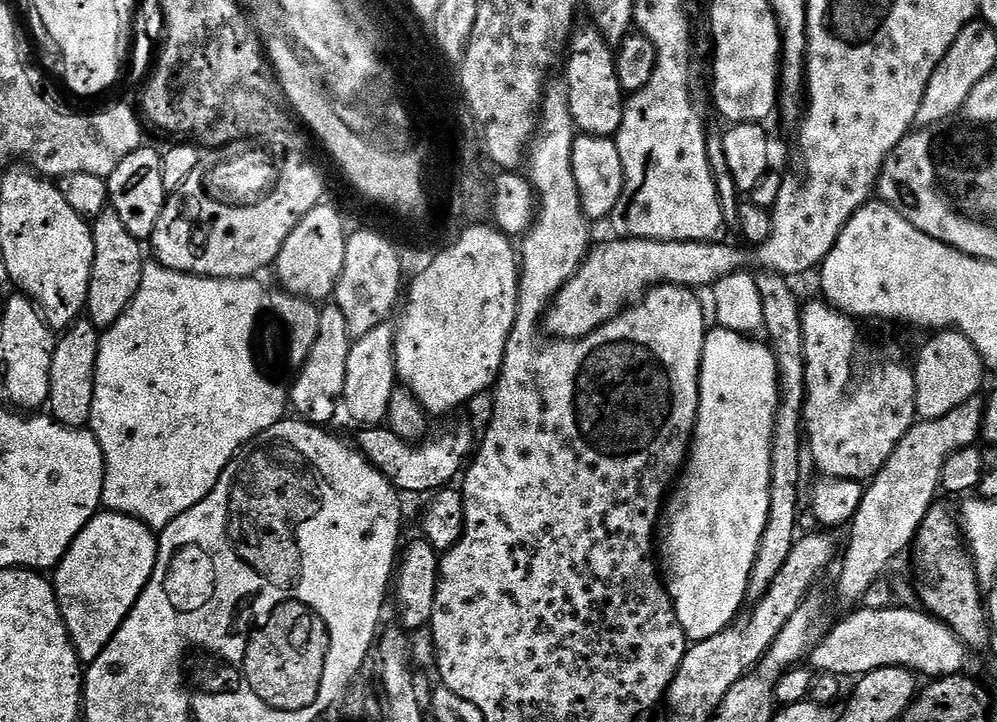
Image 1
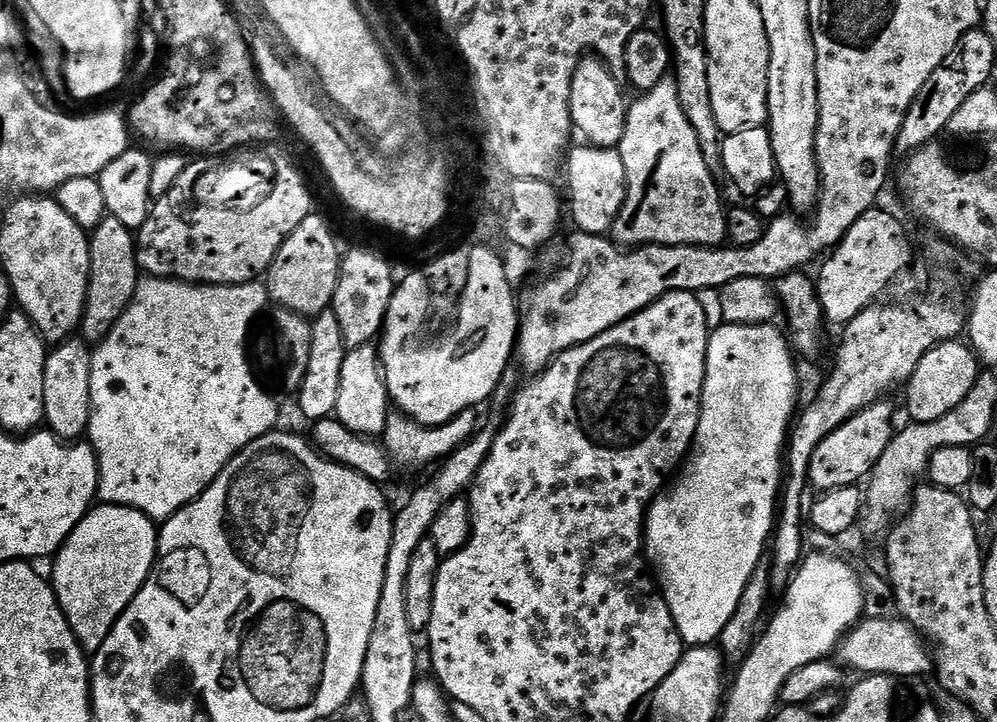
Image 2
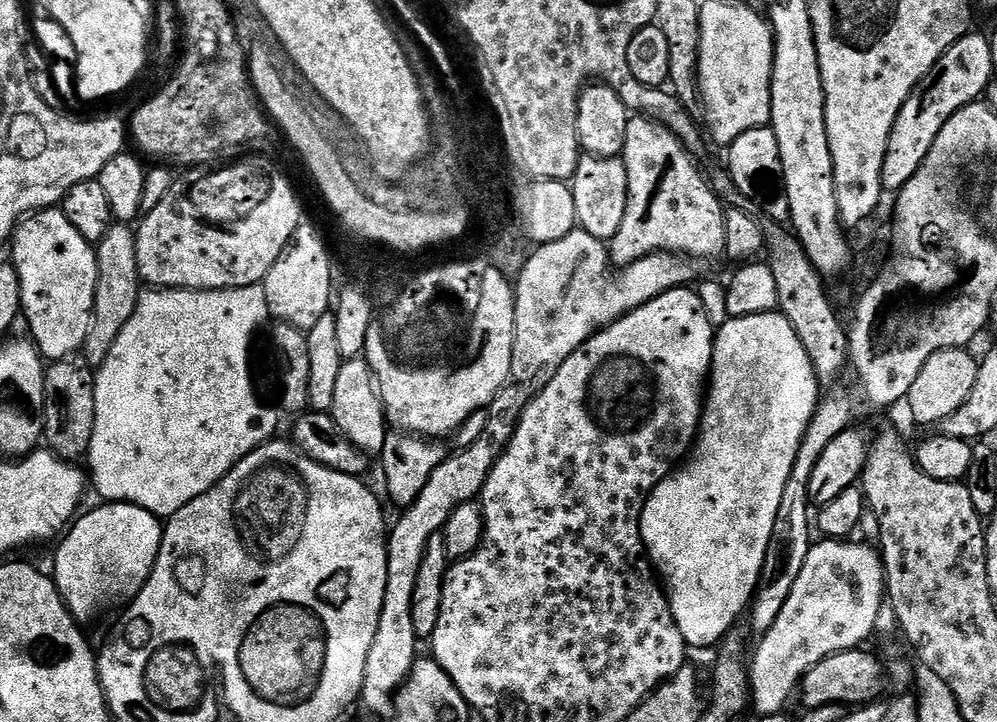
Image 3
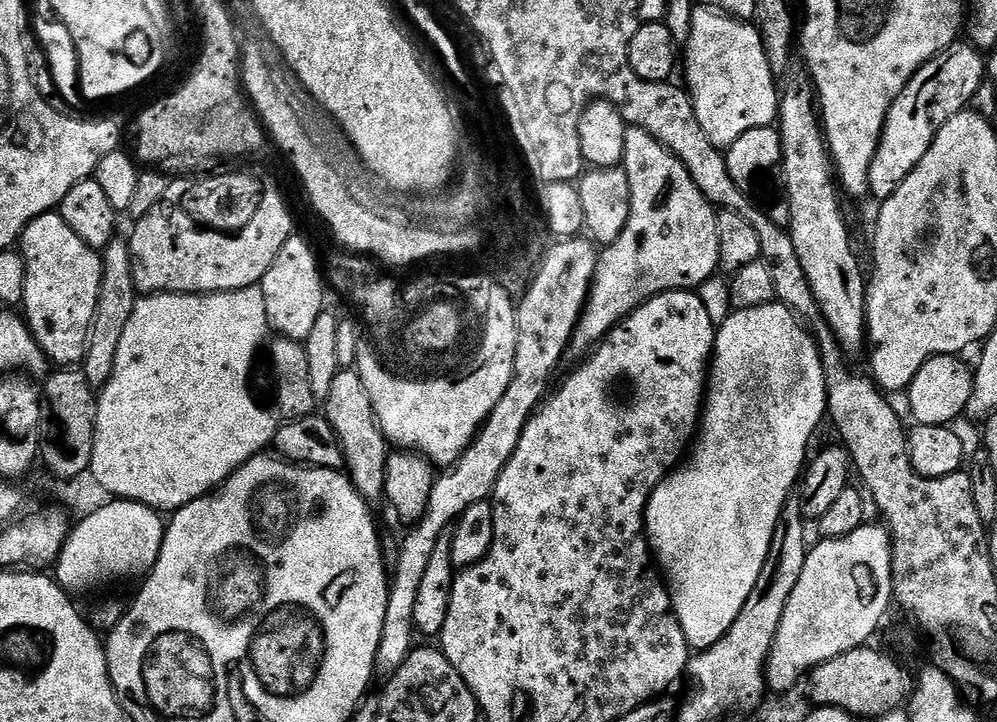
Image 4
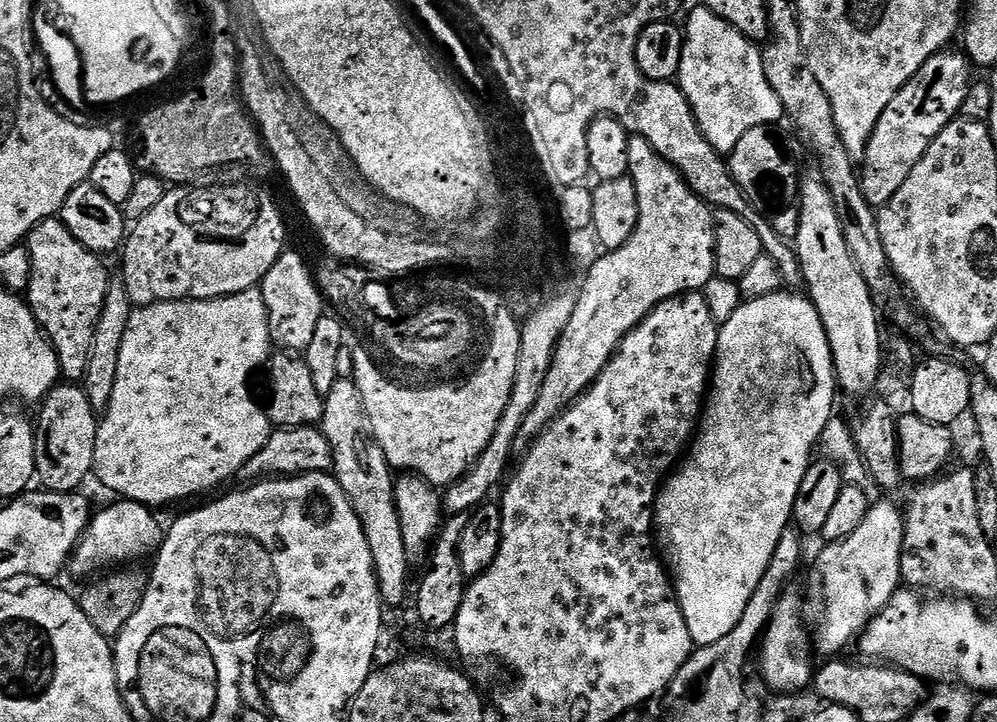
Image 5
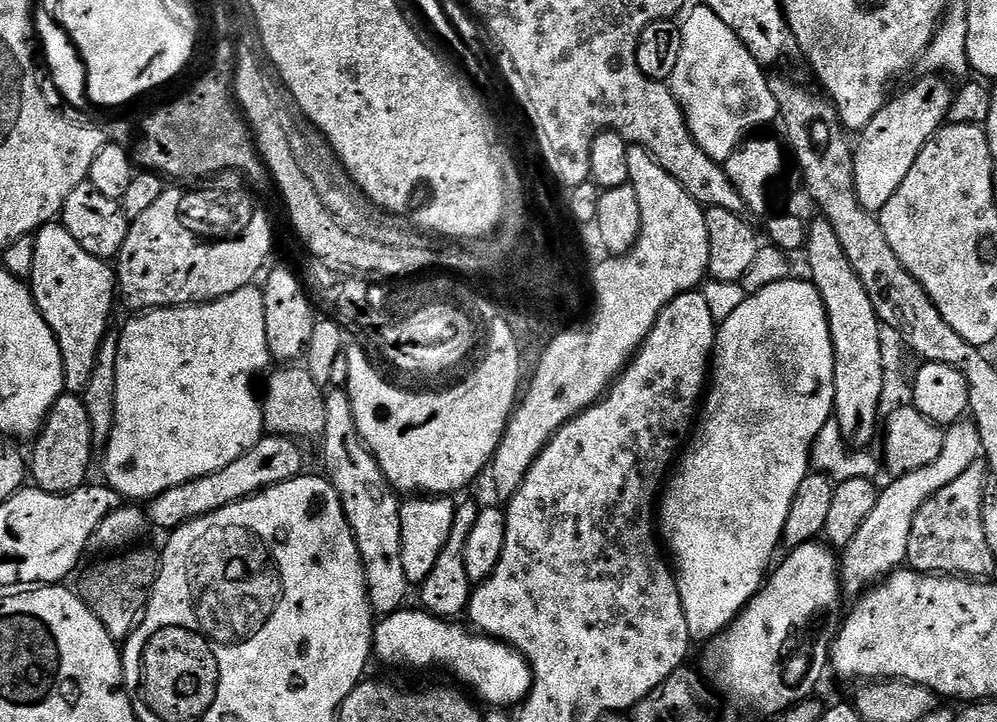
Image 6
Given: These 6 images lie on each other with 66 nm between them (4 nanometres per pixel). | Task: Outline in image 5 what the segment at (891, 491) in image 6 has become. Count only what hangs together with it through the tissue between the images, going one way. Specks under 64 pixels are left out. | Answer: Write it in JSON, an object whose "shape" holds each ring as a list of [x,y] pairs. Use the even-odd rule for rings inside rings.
{"shape":[[[881,498],[869,507],[862,526],[850,534],[850,538],[833,544],[825,543],[820,557],[816,560],[816,569],[812,572],[812,585],[806,592],[806,600],[816,611],[816,628],[814,624],[814,648],[817,653],[825,652],[825,657],[832,658],[848,643],[855,641],[869,622],[890,602],[890,598],[901,587],[900,555],[904,537],[904,514],[899,507],[895,508],[887,498]]]}

